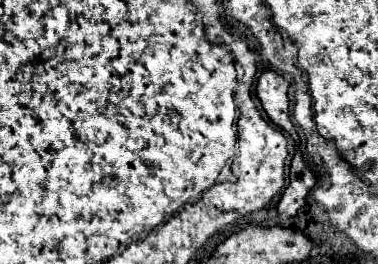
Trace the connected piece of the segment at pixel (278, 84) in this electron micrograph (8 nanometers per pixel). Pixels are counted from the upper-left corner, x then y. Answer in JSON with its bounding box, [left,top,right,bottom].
[257,70,298,140]

